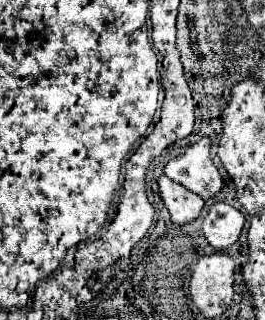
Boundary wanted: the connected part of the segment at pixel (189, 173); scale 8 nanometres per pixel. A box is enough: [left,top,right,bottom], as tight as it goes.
[165,137,223,201]

